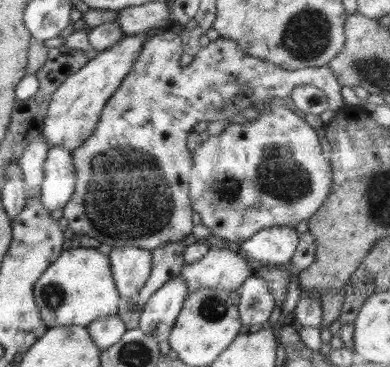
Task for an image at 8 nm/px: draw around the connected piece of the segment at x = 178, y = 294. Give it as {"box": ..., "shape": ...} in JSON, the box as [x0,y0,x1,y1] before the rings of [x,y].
{"box":[139,273,188,342],"shape":[[[179,273],[172,277],[163,287],[160,287],[149,301],[140,309],[139,327],[158,342],[165,341],[170,336],[175,320],[181,311],[184,299],[188,296],[185,278]]]}

